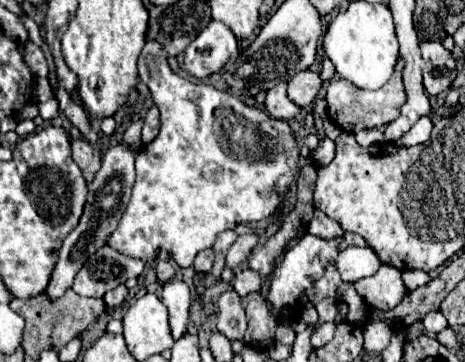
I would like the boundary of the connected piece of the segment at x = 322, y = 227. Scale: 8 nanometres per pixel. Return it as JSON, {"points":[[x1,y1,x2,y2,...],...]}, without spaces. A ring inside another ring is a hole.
{"points":[[320,209,314,211,314,217,312,217,310,225,308,225,308,233,316,235,316,237,320,237,320,239,336,239,336,237,344,235,342,227,340,227,334,219,326,217]]}

